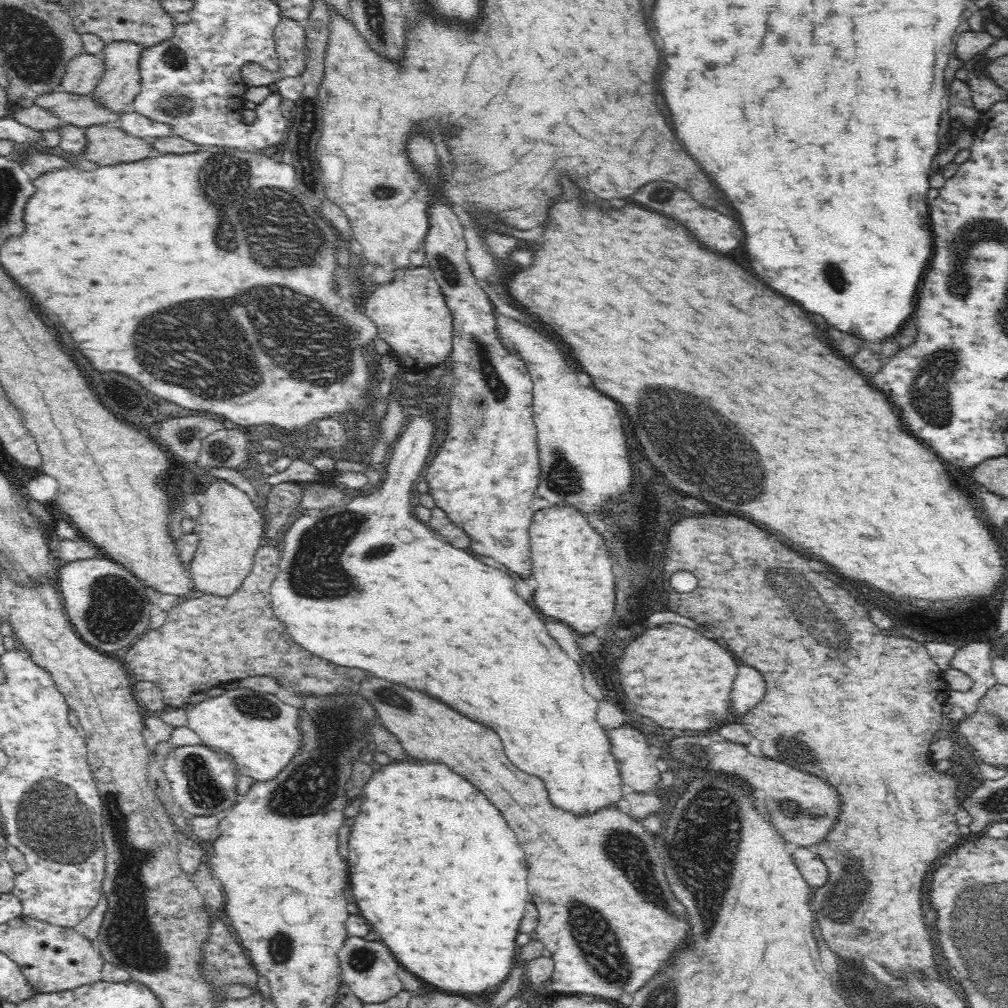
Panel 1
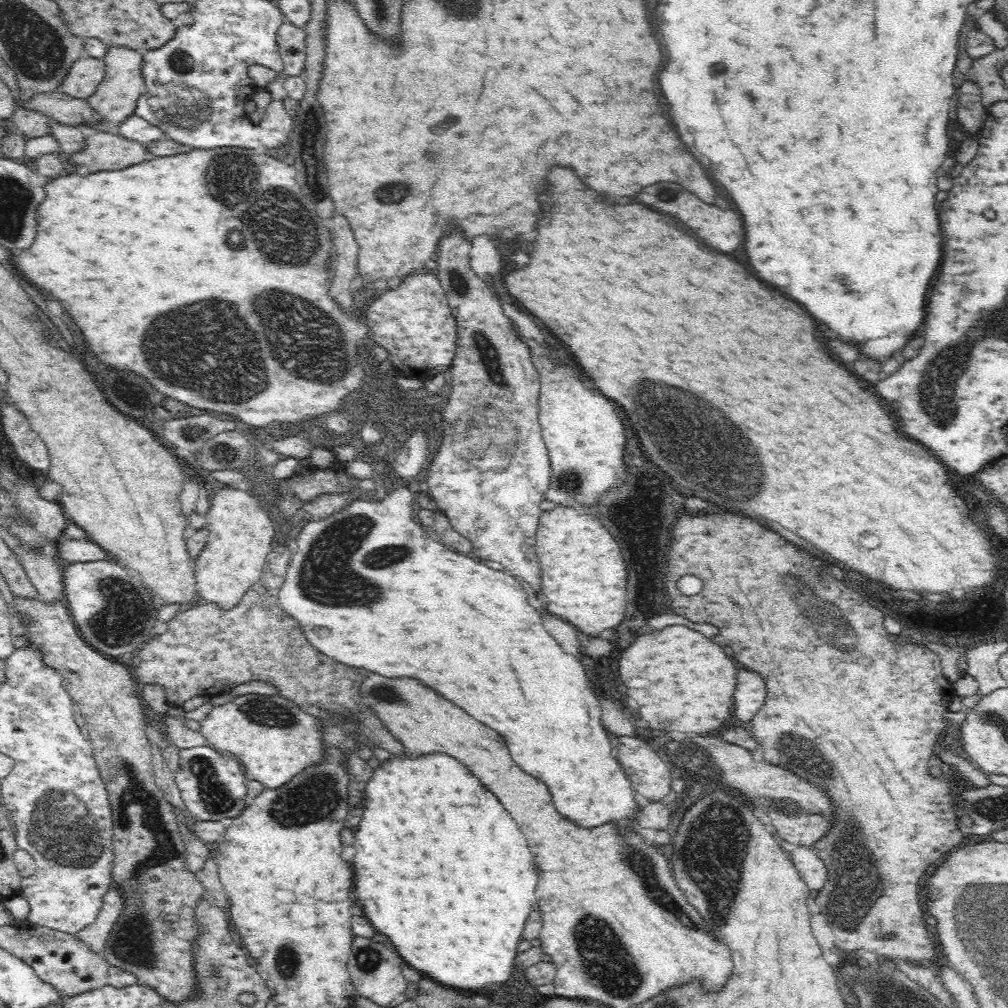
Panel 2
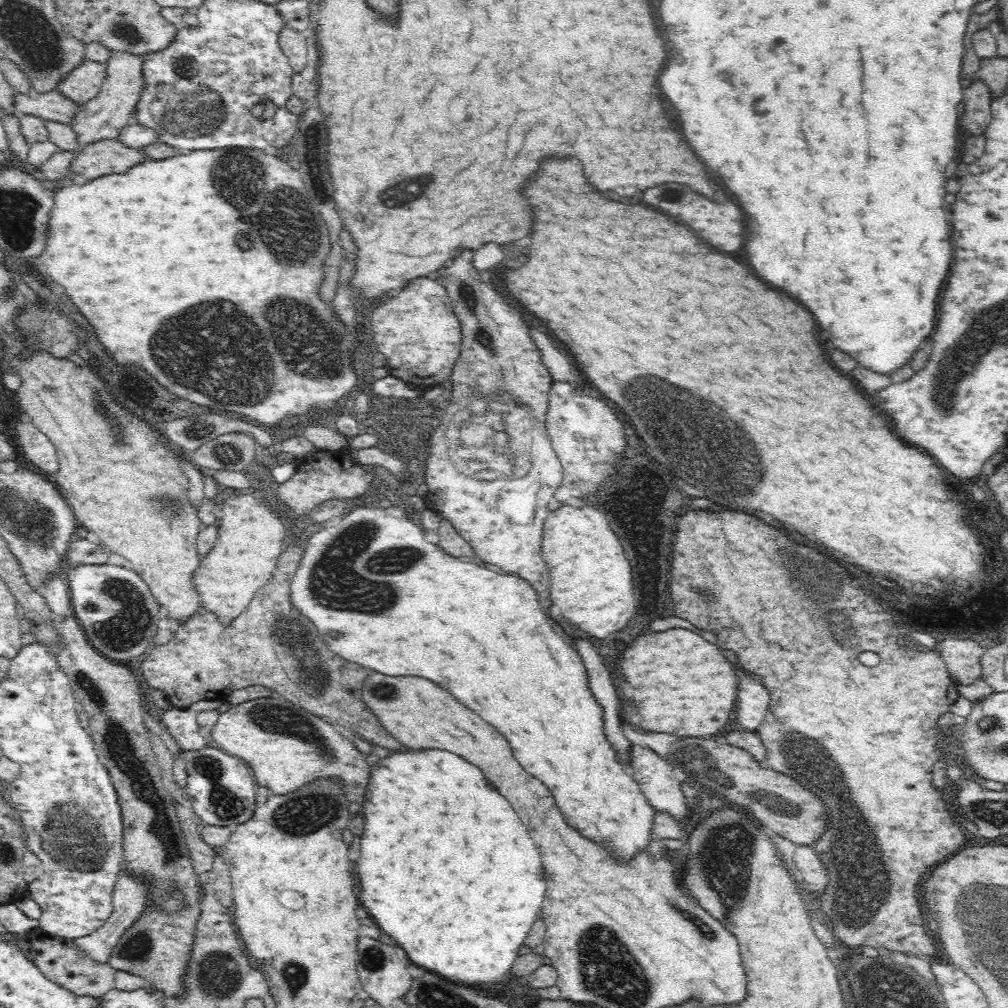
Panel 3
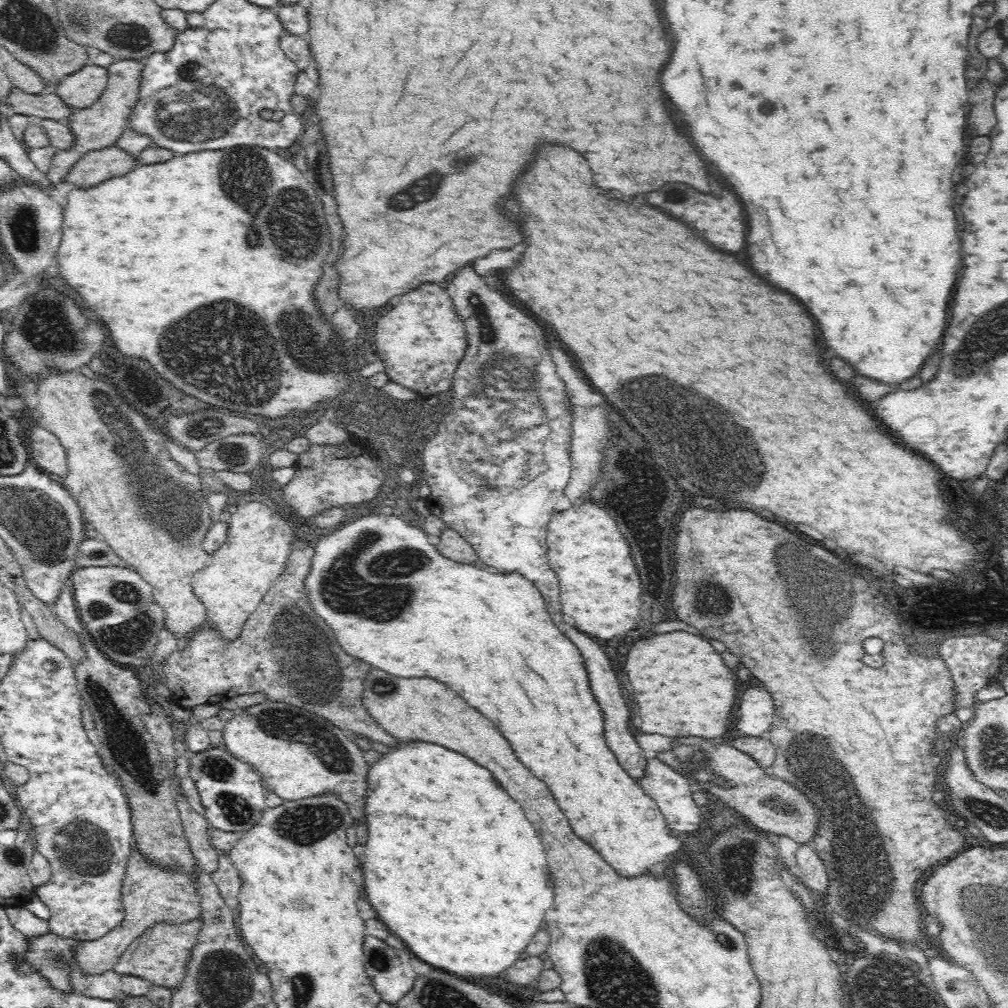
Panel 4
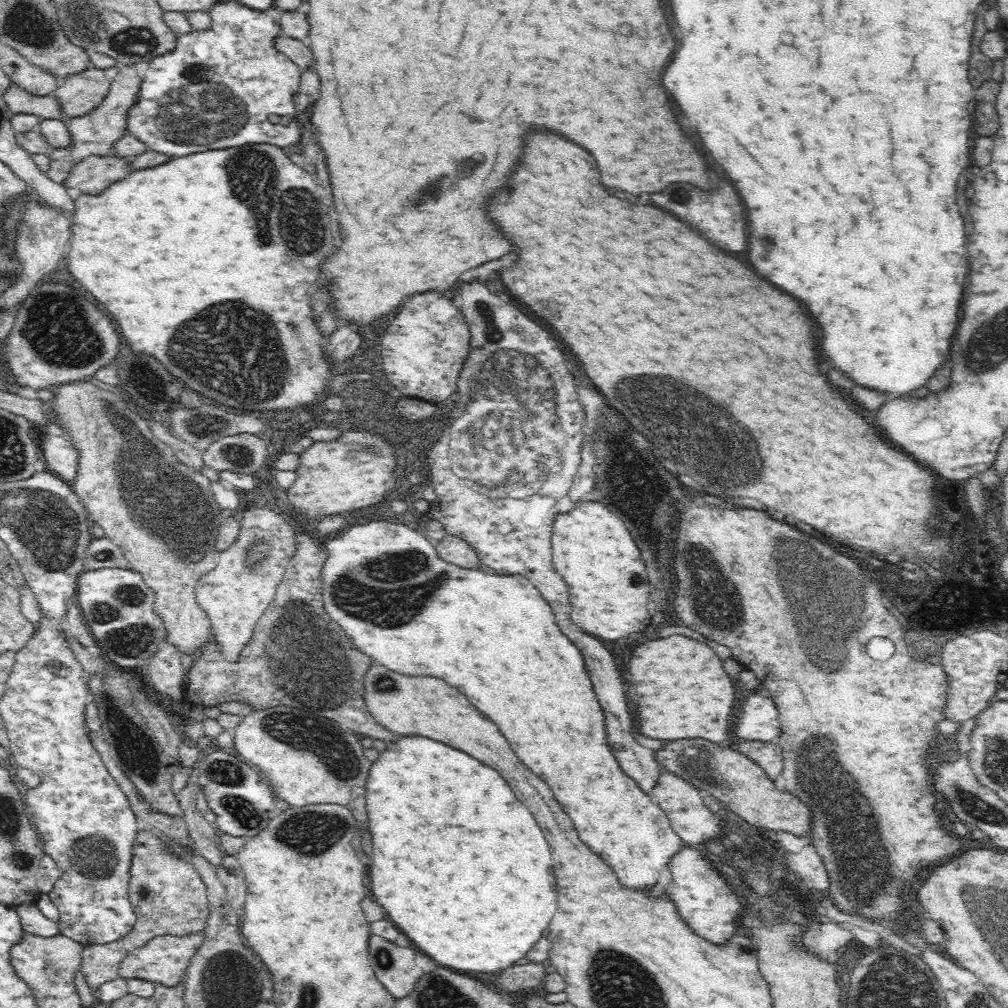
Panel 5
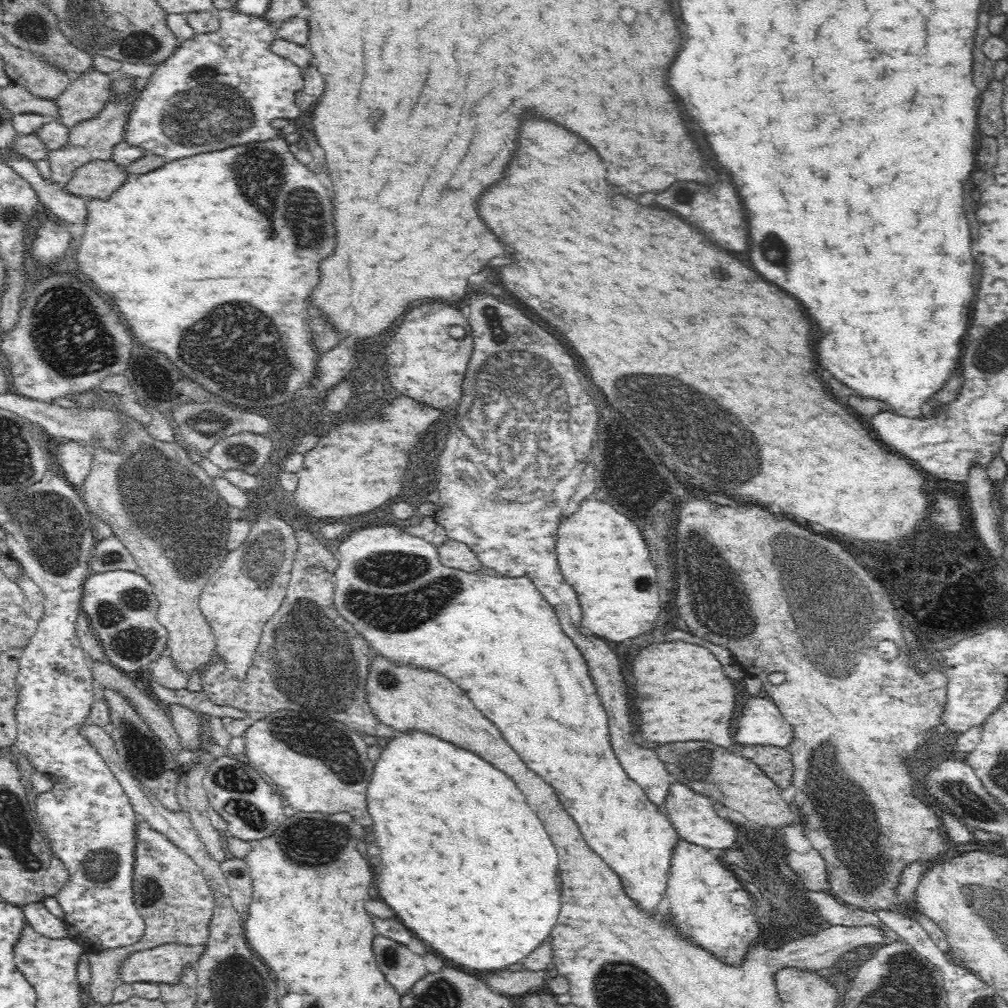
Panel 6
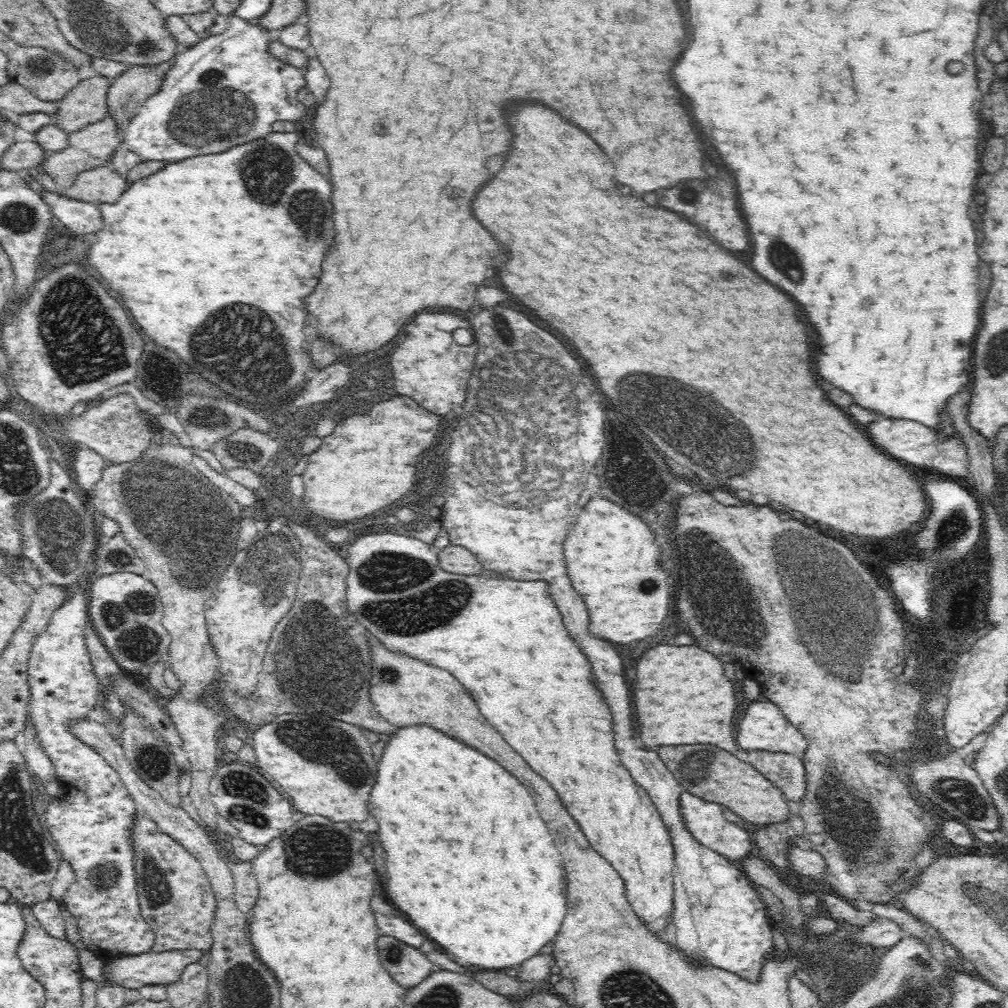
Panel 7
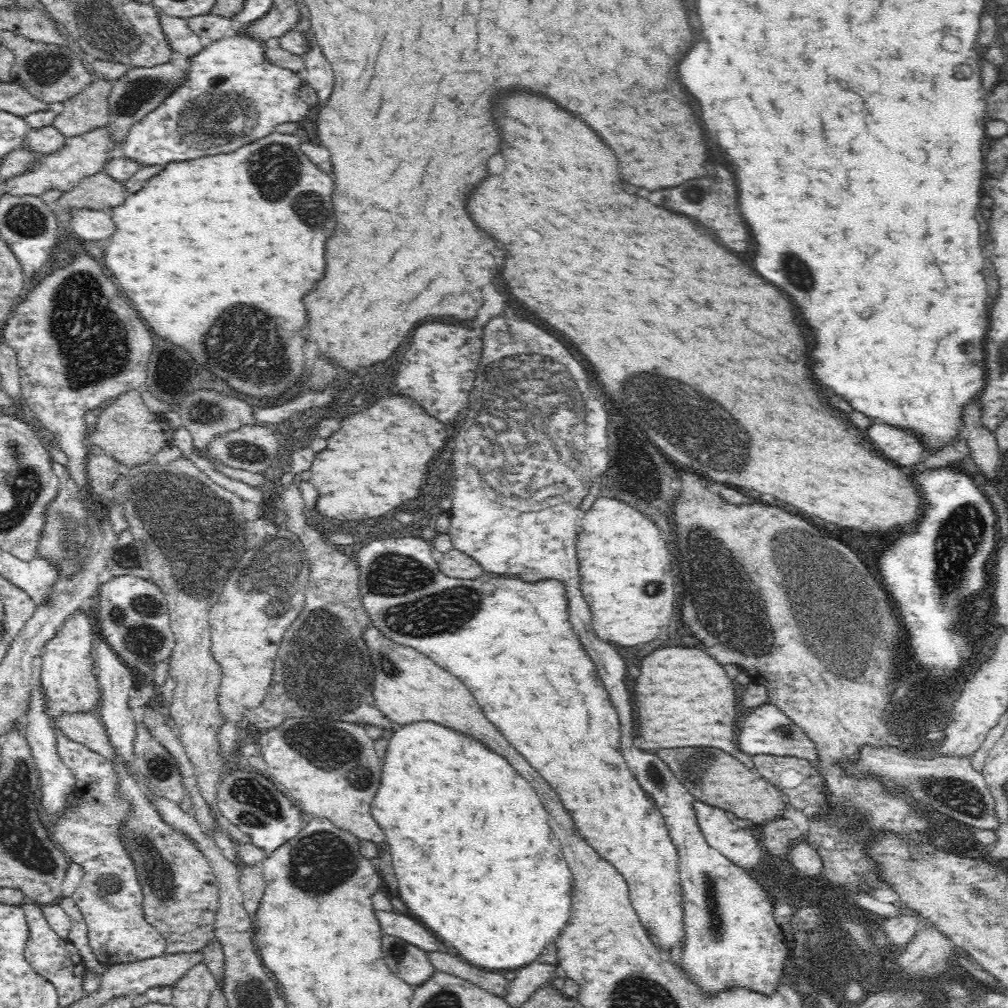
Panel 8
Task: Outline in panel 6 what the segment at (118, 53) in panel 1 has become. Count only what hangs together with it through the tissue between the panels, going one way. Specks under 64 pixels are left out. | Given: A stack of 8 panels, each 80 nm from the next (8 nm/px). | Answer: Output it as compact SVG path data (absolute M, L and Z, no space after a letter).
M139 85L136 87L129 93L112 94L106 104L92 118L82 119L69 128L69 140L66 146L49 151L46 159L52 172L51 179L56 184L64 188L70 182L74 170L84 166L84 163L89 160L111 158L113 146L124 140L127 120L140 91Z

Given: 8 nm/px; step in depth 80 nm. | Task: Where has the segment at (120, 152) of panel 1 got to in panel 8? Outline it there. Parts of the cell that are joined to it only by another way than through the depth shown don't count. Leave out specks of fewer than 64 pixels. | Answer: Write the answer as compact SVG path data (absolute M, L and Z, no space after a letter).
M96 171L92 176L85 176L72 190L63 192L57 202L51 205L56 213L57 222L61 229L59 238L68 235L67 210L72 207L88 207L92 209L110 208L124 204L124 198L131 194L131 190L120 180L115 180L104 171Z

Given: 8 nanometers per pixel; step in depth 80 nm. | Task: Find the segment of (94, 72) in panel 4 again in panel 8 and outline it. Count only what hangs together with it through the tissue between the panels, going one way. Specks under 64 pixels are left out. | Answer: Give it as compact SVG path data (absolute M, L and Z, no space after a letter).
M95 78L59 104L53 125L65 136L82 134L109 124L109 94L112 82Z

